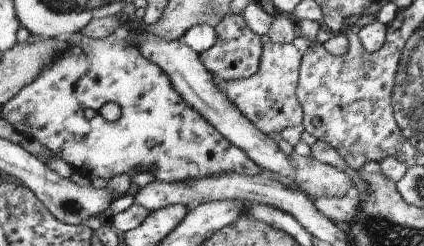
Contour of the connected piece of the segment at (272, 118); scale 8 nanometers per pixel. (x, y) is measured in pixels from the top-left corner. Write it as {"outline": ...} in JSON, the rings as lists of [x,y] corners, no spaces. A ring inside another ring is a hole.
{"outline":[[[270,41],[263,44],[259,68],[253,76],[229,82],[220,82],[216,77],[213,80],[262,133],[281,133],[286,128],[301,127],[304,120],[304,107],[297,97],[303,55],[294,44]]]}

